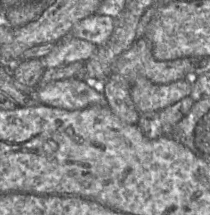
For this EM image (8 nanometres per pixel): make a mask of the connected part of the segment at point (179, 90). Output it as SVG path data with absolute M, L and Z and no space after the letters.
M138 77L131 86L131 98L140 113L157 111L180 101L191 93L193 78L188 77L168 84L156 84Z

